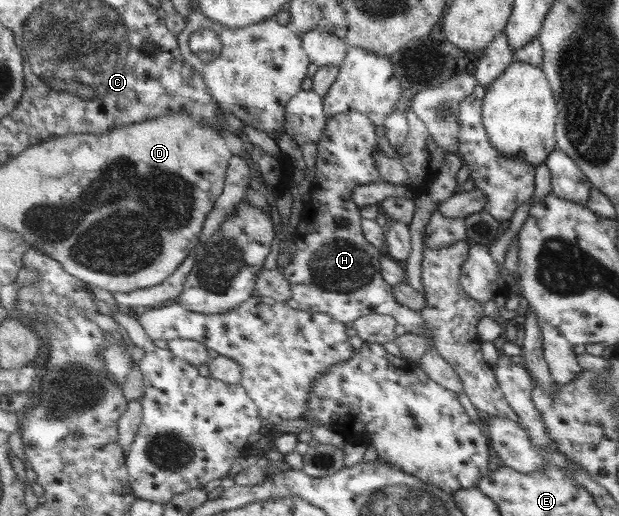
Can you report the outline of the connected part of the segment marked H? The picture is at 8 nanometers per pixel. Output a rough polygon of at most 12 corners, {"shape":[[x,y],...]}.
{"shape":[[328,116],[293,227],[286,304],[345,324],[392,315],[433,339],[384,280],[354,199],[384,181],[375,126]]}

